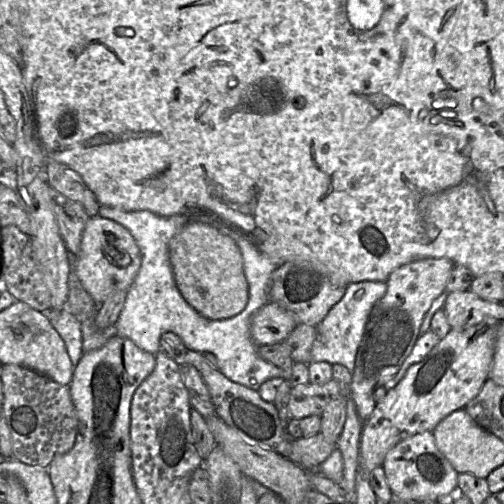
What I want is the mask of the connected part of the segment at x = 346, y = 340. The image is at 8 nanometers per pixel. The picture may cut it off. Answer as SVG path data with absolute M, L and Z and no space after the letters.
M361 281L349 284L341 300L336 303L316 326L309 362L328 362L345 366L351 373L355 368L357 351L362 340L365 325L374 304L386 293L385 281Z

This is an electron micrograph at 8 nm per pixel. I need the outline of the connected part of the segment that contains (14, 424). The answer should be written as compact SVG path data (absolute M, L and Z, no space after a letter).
M15 364L1 368L3 412L11 436L14 459L48 468L53 459L68 452L74 445L78 417L69 385L62 385L35 370Z

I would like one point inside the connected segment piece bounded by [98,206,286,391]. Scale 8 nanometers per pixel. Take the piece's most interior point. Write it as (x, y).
(154, 305)

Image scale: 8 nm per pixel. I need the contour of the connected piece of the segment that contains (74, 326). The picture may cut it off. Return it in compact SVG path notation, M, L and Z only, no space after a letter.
M67 308L50 309L45 314L63 339L75 368L84 353L81 323Z

